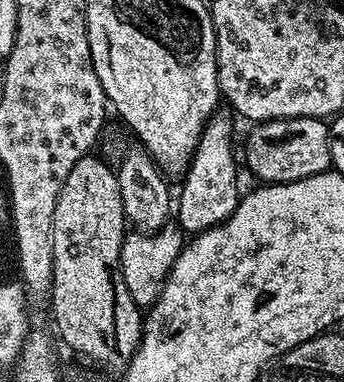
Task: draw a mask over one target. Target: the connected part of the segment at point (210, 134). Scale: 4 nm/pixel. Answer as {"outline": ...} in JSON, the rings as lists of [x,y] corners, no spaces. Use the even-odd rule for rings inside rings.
{"outline":[[[215,110],[214,113],[210,116],[210,121],[206,123],[204,126],[204,130],[200,134],[200,138],[198,139],[198,145],[196,146],[196,150],[194,151],[194,156],[190,160],[190,166],[186,169],[184,175],[181,177],[180,183],[182,183],[182,193],[177,193],[176,196],[176,224],[177,227],[181,228],[183,233],[186,234],[197,234],[203,232],[204,230],[208,230],[209,228],[215,228],[217,224],[224,224],[226,219],[232,214],[232,210],[236,210],[236,206],[238,205],[240,199],[240,191],[238,192],[238,164],[240,168],[240,160],[234,157],[234,120],[235,117],[231,115],[229,111],[222,112],[223,110]]]}

